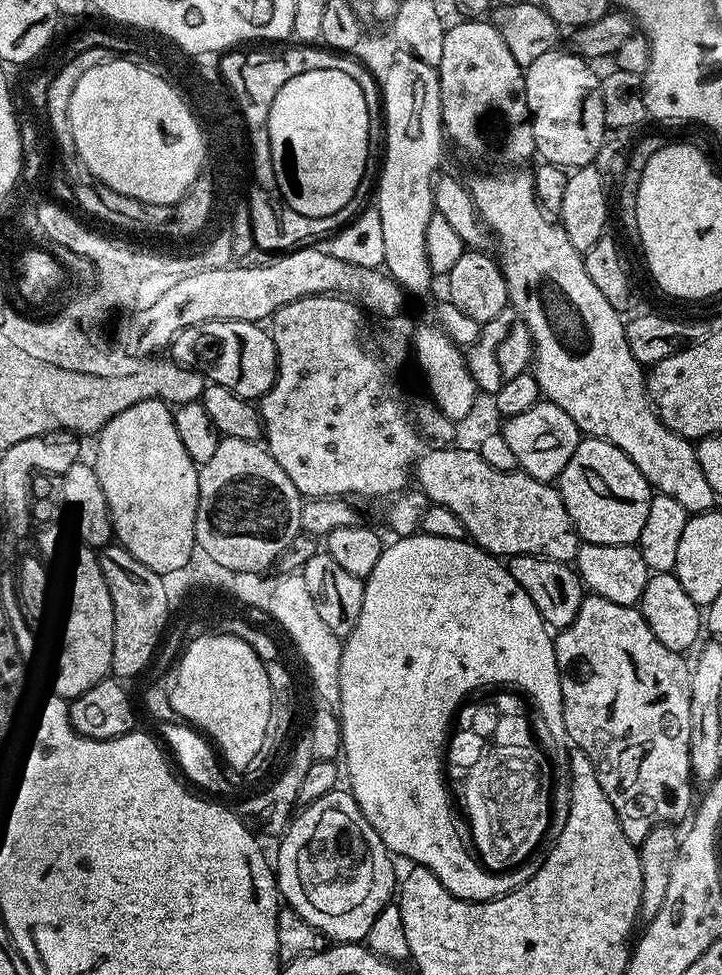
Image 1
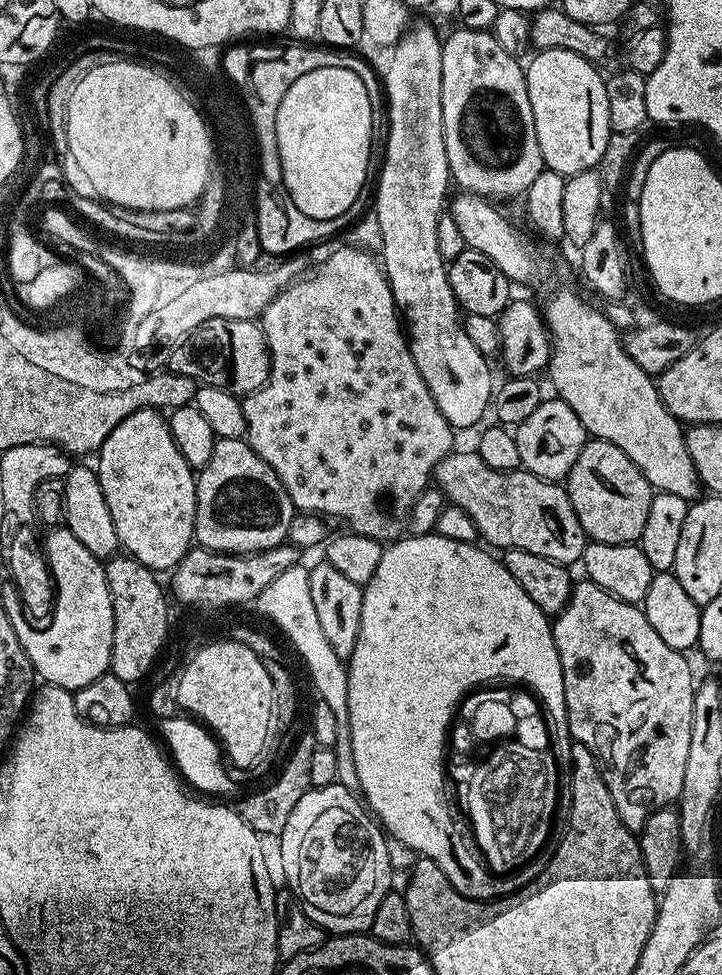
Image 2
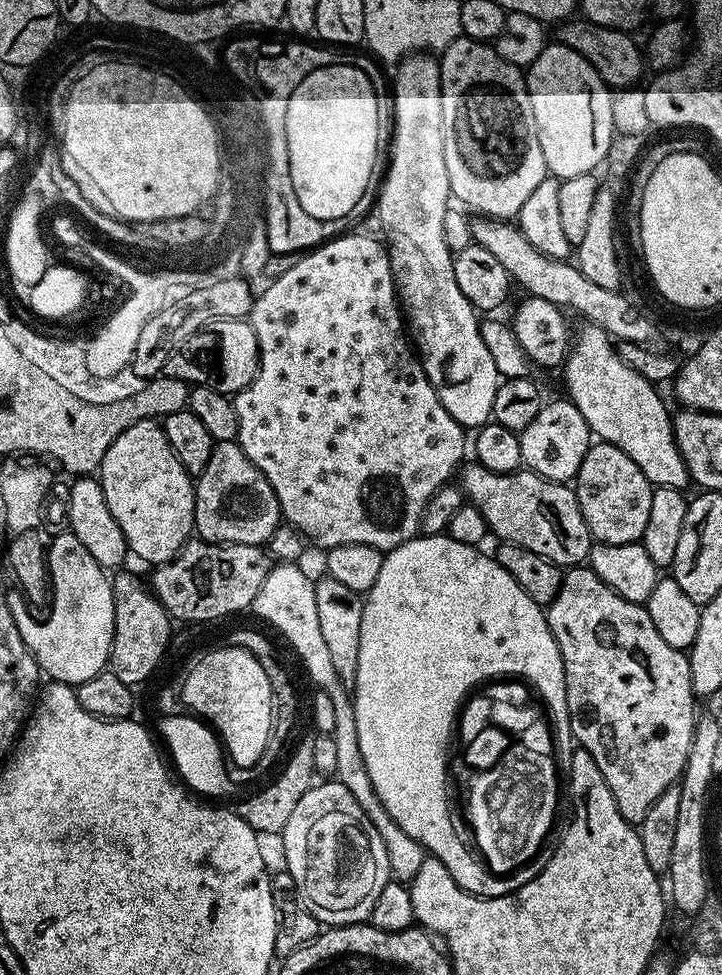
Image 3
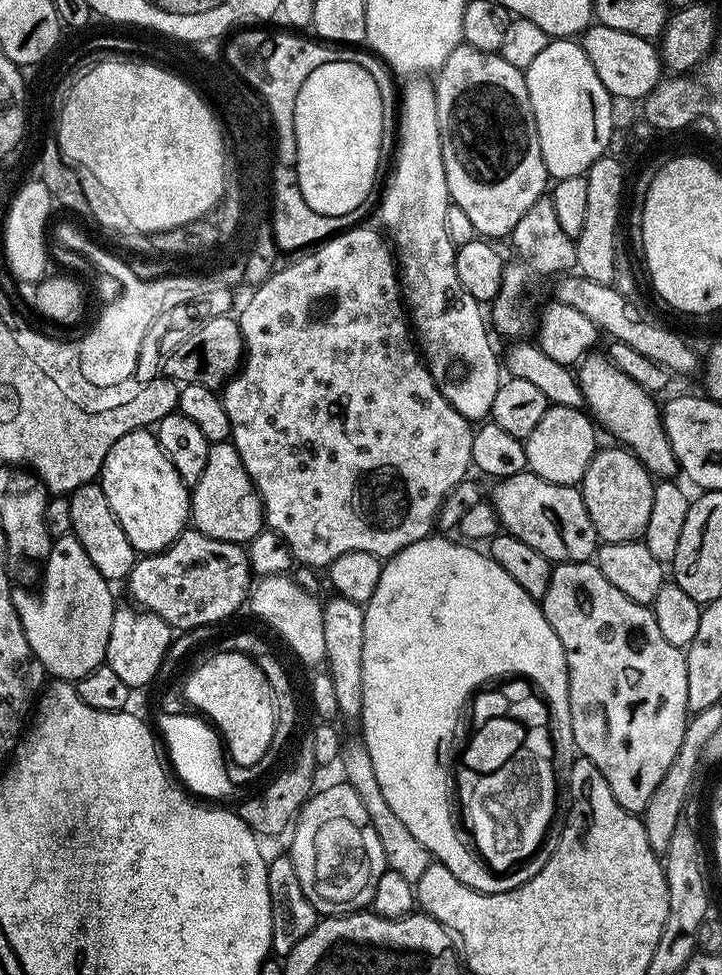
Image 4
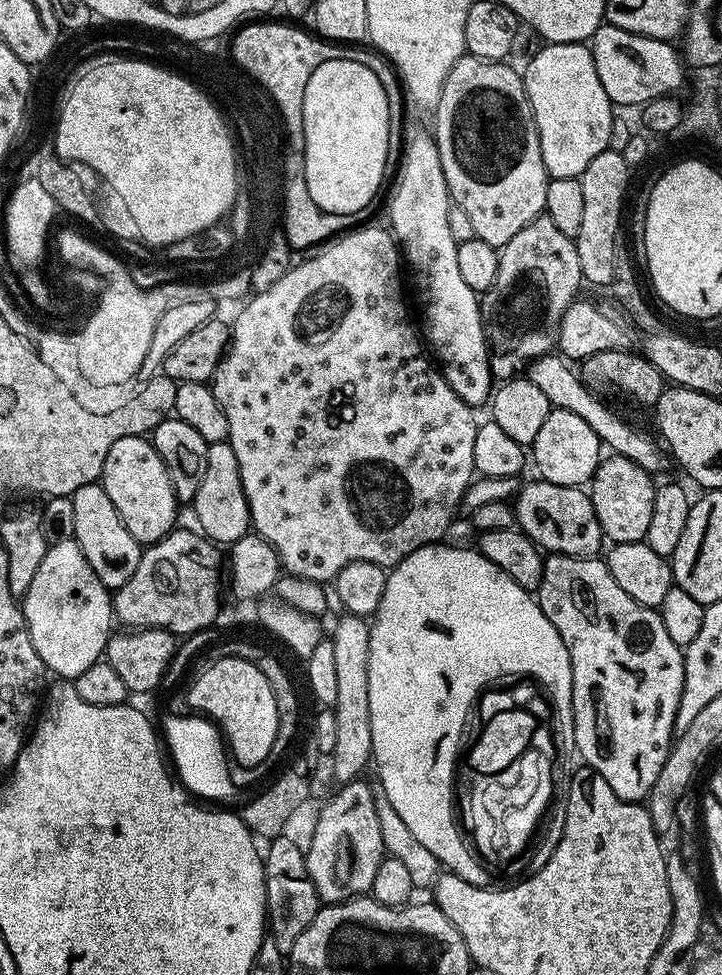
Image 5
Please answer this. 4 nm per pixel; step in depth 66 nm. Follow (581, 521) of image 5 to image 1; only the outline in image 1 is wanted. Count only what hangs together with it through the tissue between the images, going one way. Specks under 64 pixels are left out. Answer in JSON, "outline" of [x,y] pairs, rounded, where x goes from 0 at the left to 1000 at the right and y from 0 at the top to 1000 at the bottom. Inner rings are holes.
{"outline":[[[598,457],[594,464],[593,461],[583,463],[576,471],[573,496],[593,508],[598,517],[618,519],[618,523],[634,527],[634,535],[640,535],[647,553],[684,571],[755,570],[759,574],[783,576],[798,573],[798,564],[806,555],[798,549],[798,541],[778,515],[774,499],[763,495],[741,492],[722,482],[684,482],[684,478],[677,478],[665,469],[663,463],[640,462],[630,457]]]}

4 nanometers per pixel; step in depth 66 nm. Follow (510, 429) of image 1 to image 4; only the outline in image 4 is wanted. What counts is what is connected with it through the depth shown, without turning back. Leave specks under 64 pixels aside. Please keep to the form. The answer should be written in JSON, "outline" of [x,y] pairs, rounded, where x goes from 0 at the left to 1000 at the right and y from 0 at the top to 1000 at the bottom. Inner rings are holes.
{"outline":[[[760,415],[749,433],[726,451],[733,483],[769,496],[799,497],[828,462],[824,442],[824,434],[807,419]]]}

